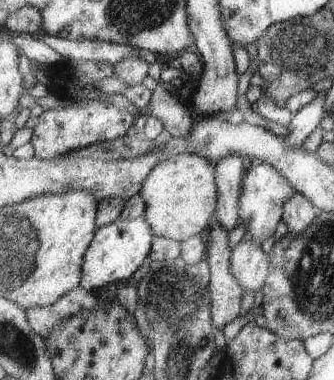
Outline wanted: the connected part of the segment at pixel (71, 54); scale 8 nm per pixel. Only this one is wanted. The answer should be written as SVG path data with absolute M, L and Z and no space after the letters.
M44 30L33 36L48 44L66 59L76 61L96 60L108 62L112 65L116 65L116 63L123 62L131 57L140 58L148 63L156 61L156 53L132 46L125 46L124 44L120 45L100 40L67 40L66 38L51 36Z

